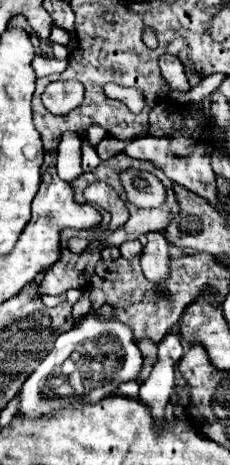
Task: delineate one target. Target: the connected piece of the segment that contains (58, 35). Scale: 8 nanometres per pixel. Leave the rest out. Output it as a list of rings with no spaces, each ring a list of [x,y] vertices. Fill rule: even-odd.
[[[53,28],[53,36],[51,36],[51,44],[63,44],[63,46],[67,46],[71,40],[73,40],[73,36],[75,34],[69,34],[67,30],[63,30],[63,28]]]

